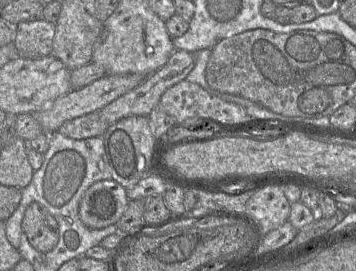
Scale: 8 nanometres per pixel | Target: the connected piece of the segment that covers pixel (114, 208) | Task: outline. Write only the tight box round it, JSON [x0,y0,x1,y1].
[79,180,129,229]

